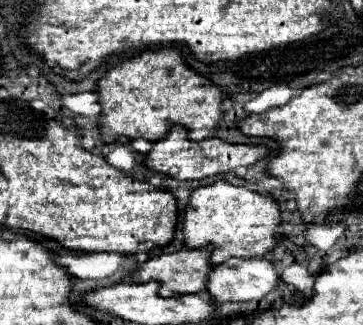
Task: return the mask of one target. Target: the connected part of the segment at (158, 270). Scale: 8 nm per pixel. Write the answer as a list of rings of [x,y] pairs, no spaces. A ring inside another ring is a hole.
[[[181,249],[175,253],[163,253],[157,257],[151,257],[149,261],[141,263],[139,269],[133,273],[133,277],[125,281],[159,281],[161,283],[161,297],[173,297],[173,295],[185,295],[185,293],[201,293],[205,291],[205,277],[213,269],[209,257],[213,249]]]

